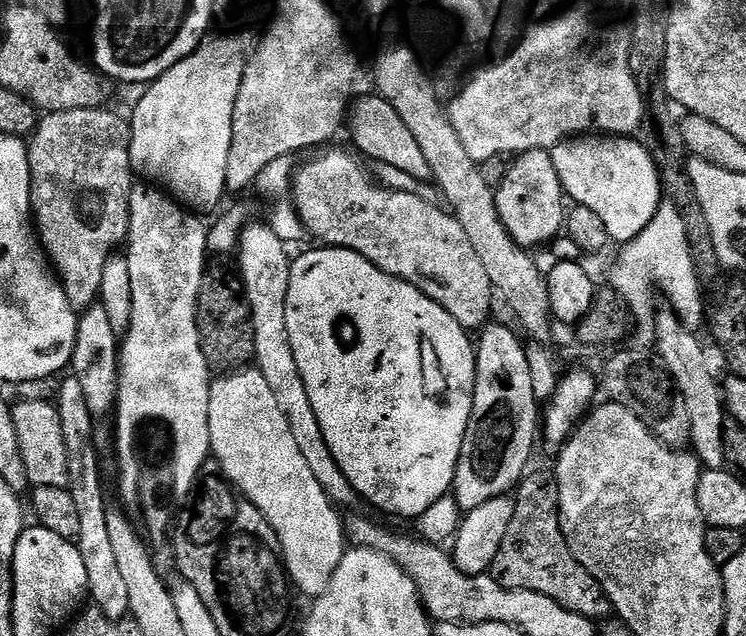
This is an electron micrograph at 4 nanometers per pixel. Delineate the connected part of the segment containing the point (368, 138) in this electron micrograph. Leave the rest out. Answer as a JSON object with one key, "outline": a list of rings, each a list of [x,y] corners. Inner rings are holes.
{"outline":[[[378,94],[357,97],[347,109],[346,130],[355,146],[374,162],[386,162],[387,165],[395,166],[406,174],[411,174],[419,181],[429,183],[432,180],[430,165],[428,165],[414,136],[396,114],[396,110]]]}

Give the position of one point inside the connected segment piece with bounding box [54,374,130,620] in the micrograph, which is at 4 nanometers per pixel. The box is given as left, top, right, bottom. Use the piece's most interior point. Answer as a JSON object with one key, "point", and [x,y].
{"point":[106,588]}

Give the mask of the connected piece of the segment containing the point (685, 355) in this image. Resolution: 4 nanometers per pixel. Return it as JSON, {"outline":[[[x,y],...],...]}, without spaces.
{"outline":[[[672,310],[660,312],[654,322],[654,348],[660,351],[658,359],[664,369],[672,376],[676,388],[686,402],[686,414],[690,416],[691,451],[701,465],[708,470],[720,470],[725,467],[724,430],[726,427],[726,405],[721,385],[716,384],[716,376],[708,365],[708,356],[700,345],[700,340],[679,320]]]}

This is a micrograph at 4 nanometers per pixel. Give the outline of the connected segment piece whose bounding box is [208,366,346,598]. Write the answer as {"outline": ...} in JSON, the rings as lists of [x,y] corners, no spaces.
{"outline":[[[245,366],[213,379],[210,390],[210,442],[211,455],[220,463],[219,471],[234,485],[241,496],[258,506],[270,522],[274,534],[280,543],[280,554],[284,557],[284,567],[288,570],[288,579],[308,595],[308,598],[320,596],[328,588],[334,570],[338,568],[346,551],[346,524],[337,505],[329,500],[327,494],[318,486],[318,478],[310,470],[294,434],[290,434],[290,422],[274,398],[274,390],[262,378],[259,370]]]}

